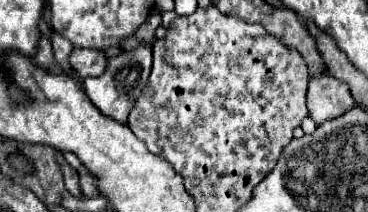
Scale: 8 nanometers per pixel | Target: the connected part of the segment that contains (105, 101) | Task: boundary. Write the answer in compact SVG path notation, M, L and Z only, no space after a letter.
M138 44L132 50L122 52L116 58L110 58L106 64L104 74L96 76L96 78L84 78L84 90L88 94L88 98L92 100L92 104L108 118L114 118L116 122L126 122L136 98L140 96L148 74L150 74L150 66L152 66L152 48L148 44Z

